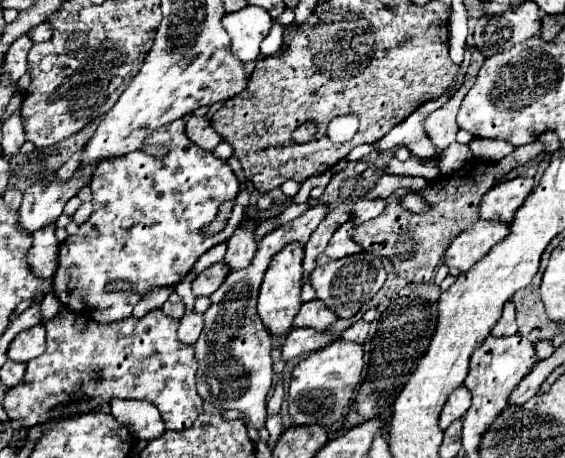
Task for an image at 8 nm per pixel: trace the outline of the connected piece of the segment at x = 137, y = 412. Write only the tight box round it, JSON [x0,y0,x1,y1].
[110,398,166,440]

